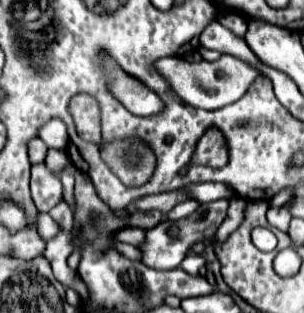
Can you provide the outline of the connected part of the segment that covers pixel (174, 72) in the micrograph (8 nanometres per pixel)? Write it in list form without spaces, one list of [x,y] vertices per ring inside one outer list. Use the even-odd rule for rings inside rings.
[[[220,56],[216,62],[188,62],[184,58],[160,58],[154,62],[154,68],[168,86],[190,106],[204,108],[204,110],[216,110],[222,108],[234,100],[238,100],[246,90],[248,84],[258,76],[254,68],[248,68],[248,64],[236,60],[234,56]]]

